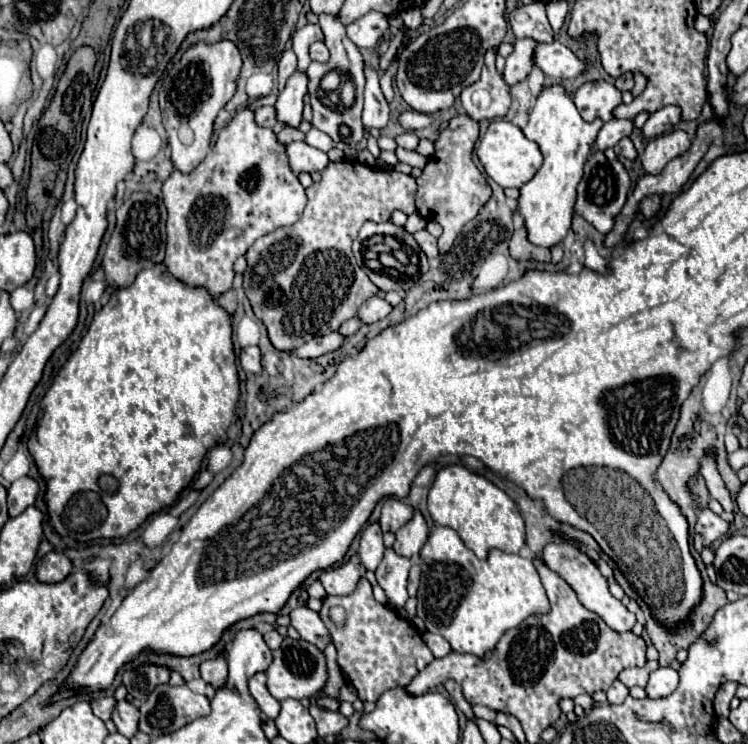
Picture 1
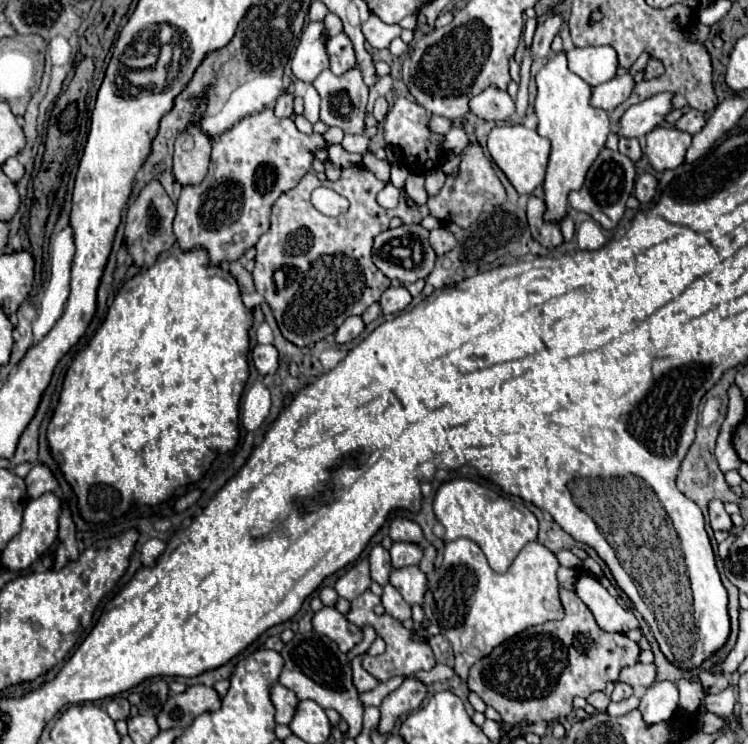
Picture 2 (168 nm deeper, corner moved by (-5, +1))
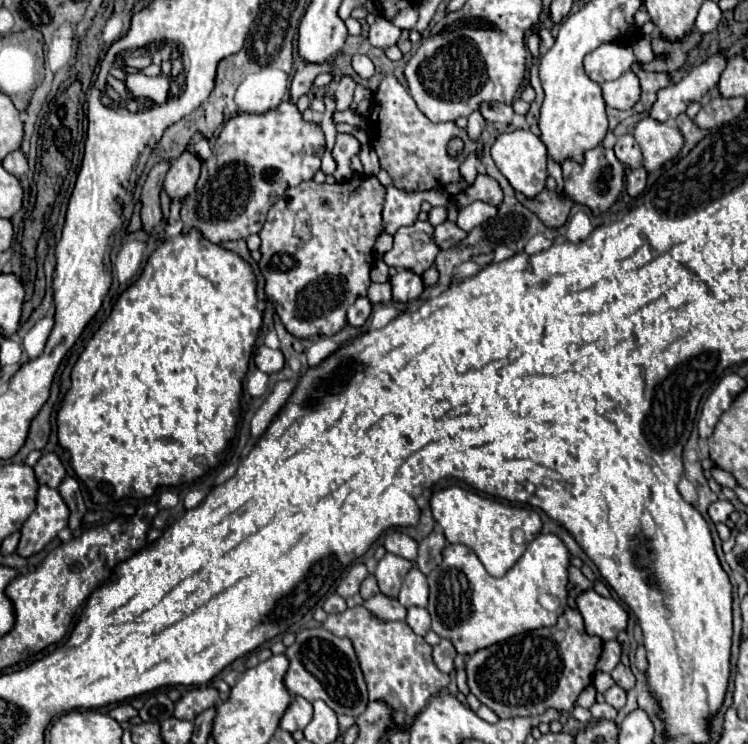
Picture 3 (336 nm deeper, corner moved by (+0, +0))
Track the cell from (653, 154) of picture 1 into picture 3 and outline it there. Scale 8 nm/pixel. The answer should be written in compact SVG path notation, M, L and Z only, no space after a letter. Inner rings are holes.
M649 116L635 126L635 140L643 152L643 166L647 172L661 168L683 148L683 136L679 128L667 122L655 122Z

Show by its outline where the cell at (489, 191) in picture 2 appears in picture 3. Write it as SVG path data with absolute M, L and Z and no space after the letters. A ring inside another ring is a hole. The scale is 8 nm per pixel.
M479 172L475 182L469 188L465 188L463 192L449 198L449 202L455 202L457 210L463 210L465 206L469 206L475 200L499 206L503 202L503 190L501 190L499 182L491 176L487 176L485 172Z

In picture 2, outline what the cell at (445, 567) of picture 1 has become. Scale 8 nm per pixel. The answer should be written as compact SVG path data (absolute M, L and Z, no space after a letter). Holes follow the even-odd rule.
M456 539L446 545L440 567L428 577L428 591L422 607L430 623L450 639L458 677L466 679L472 663L486 657L494 647L516 633L564 617L558 597L558 567L556 555L538 541L528 543L506 573L492 571L482 549L470 539Z

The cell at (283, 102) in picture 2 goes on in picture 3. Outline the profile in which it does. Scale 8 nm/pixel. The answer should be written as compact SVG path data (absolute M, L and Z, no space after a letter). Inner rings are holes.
M303 64L303 66L295 72L295 76L293 76L293 80L291 80L289 100L291 100L291 102L297 102L303 94L307 94L309 88L311 88L311 84L313 84L313 80L315 80L315 76L321 74L321 72L329 72L329 64L323 64L323 66Z

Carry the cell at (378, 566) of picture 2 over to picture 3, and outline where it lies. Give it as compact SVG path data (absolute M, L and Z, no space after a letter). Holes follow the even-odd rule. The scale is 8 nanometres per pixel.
M369 574L369 576L363 580L363 584L361 584L361 596L363 596L363 598L369 598L369 596L373 596L373 594L377 594L377 592L379 592L379 584L377 584L375 576Z

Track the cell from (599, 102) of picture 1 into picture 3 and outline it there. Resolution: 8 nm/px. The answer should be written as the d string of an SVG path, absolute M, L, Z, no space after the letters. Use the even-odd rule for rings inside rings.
M625 72L621 78L613 82L603 82L603 100L607 106L617 110L631 110L633 104L639 100L639 78L635 72Z

